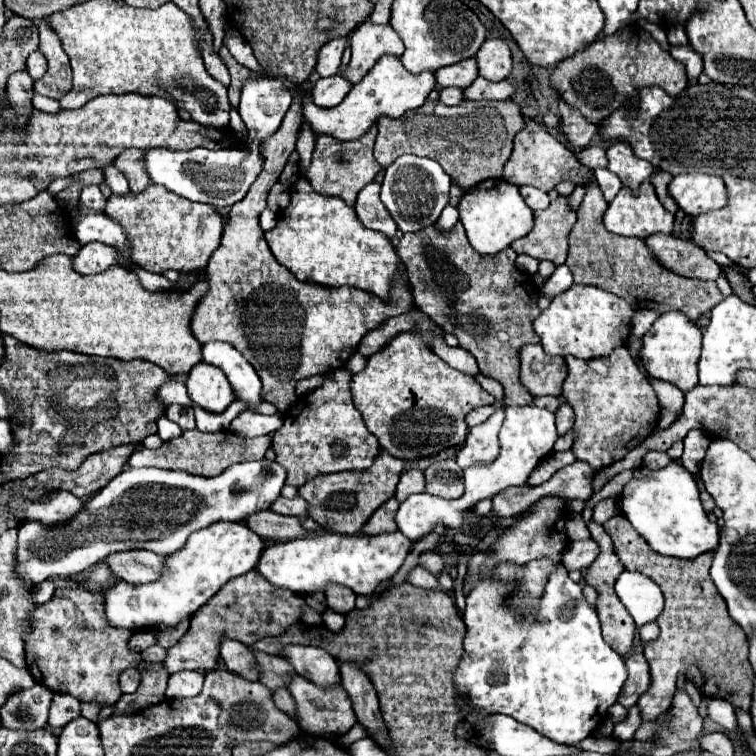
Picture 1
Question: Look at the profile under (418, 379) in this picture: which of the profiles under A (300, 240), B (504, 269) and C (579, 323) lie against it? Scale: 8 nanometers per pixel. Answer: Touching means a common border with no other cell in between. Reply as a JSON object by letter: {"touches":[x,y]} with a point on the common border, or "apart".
{"A":"apart","B":{"touches":[430,317]},"C":"apart"}

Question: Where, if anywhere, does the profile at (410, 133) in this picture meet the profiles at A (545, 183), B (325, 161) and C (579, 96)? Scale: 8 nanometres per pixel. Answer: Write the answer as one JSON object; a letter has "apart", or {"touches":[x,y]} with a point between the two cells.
{"A":{"touches":[512,146]},"B":{"touches":[373,147]},"C":"apart"}

